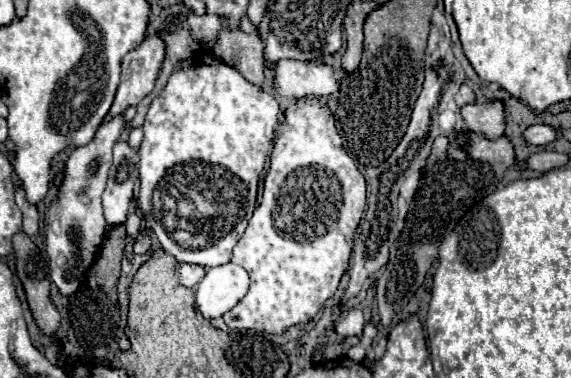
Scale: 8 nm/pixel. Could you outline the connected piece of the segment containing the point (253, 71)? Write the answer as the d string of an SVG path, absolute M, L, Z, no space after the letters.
M224 27L218 33L218 39L214 43L214 55L228 63L230 67L236 67L248 81L264 87L264 69L266 61L262 55L262 39L258 33L246 35L240 29Z

